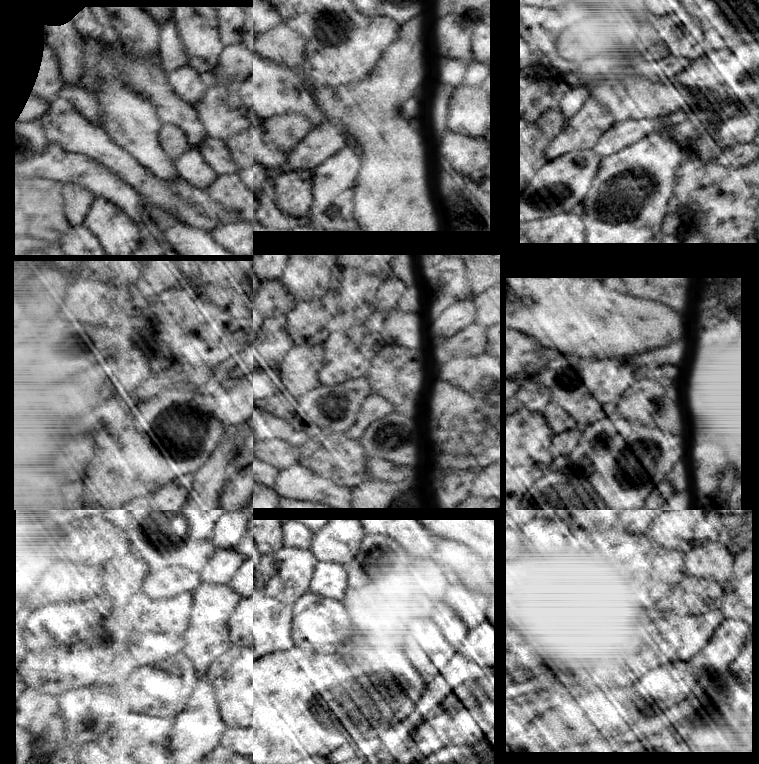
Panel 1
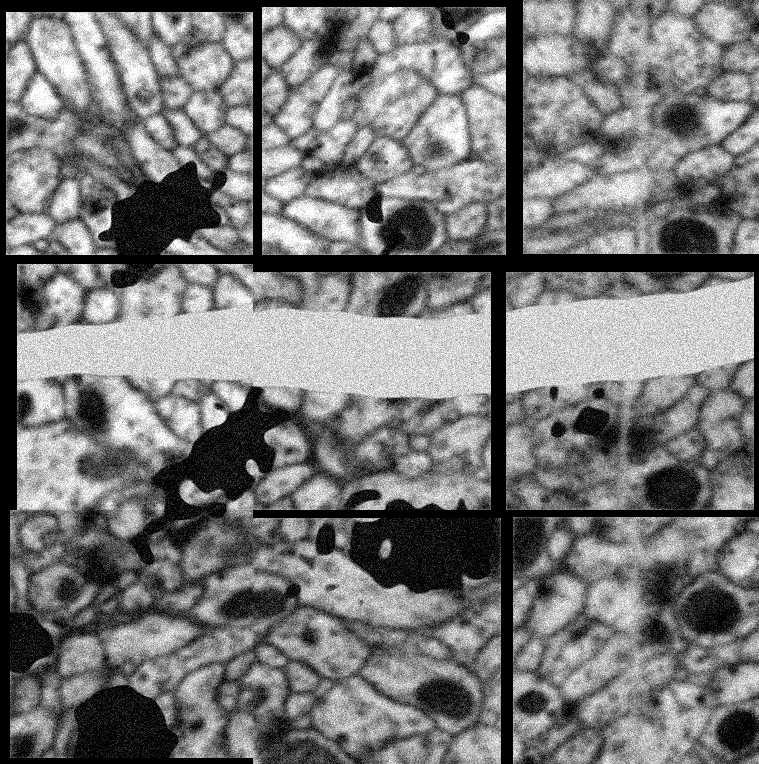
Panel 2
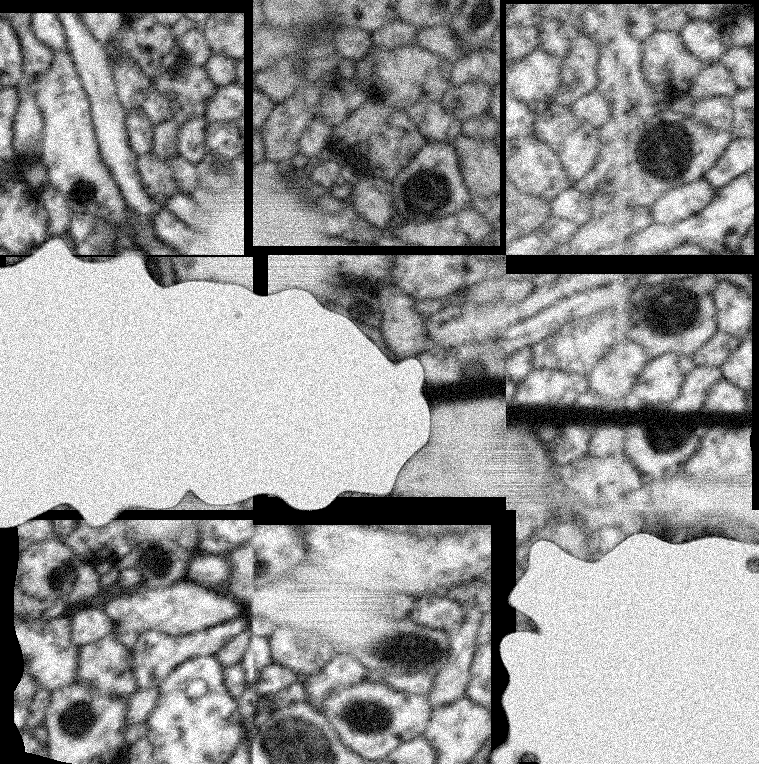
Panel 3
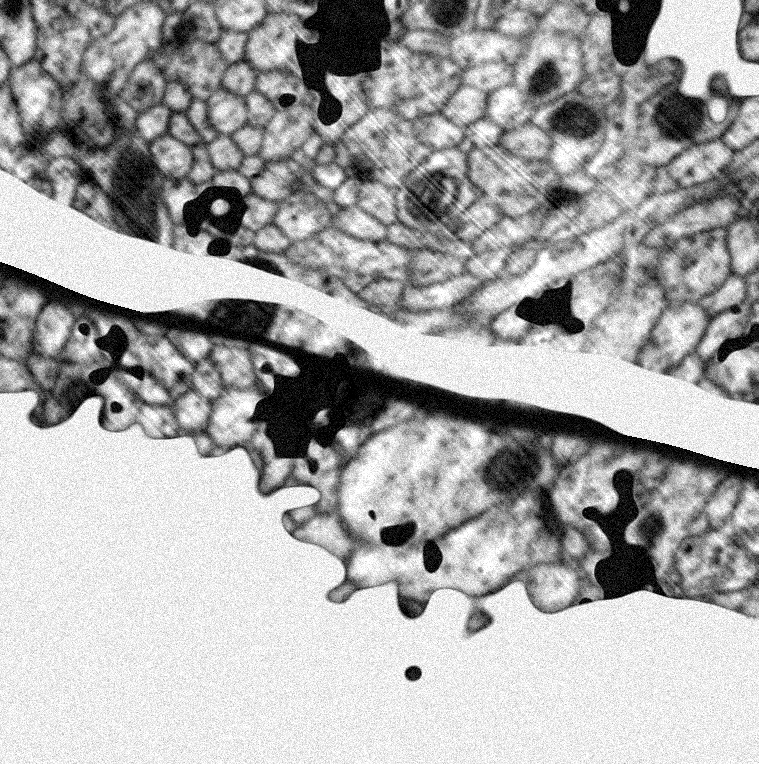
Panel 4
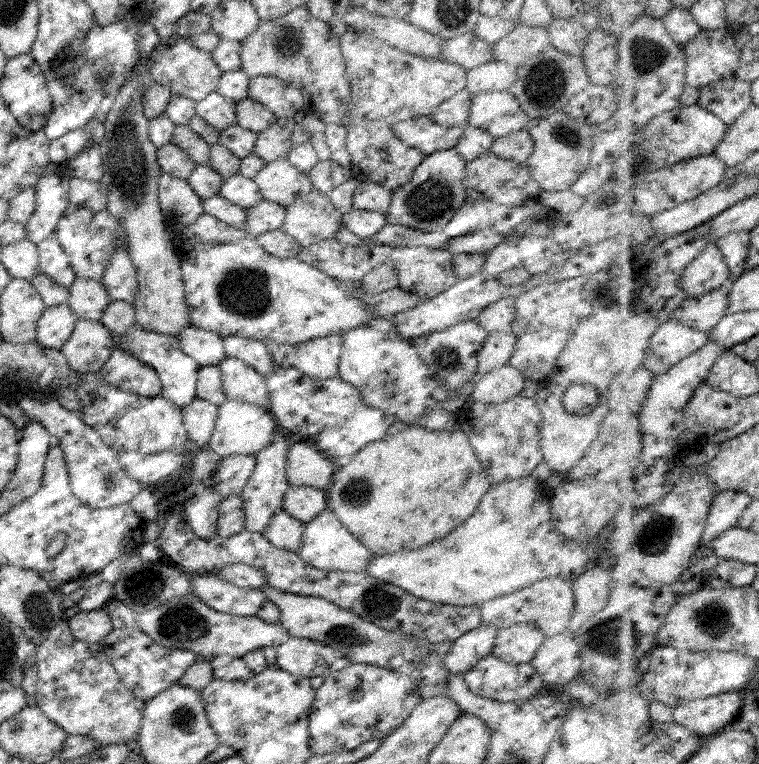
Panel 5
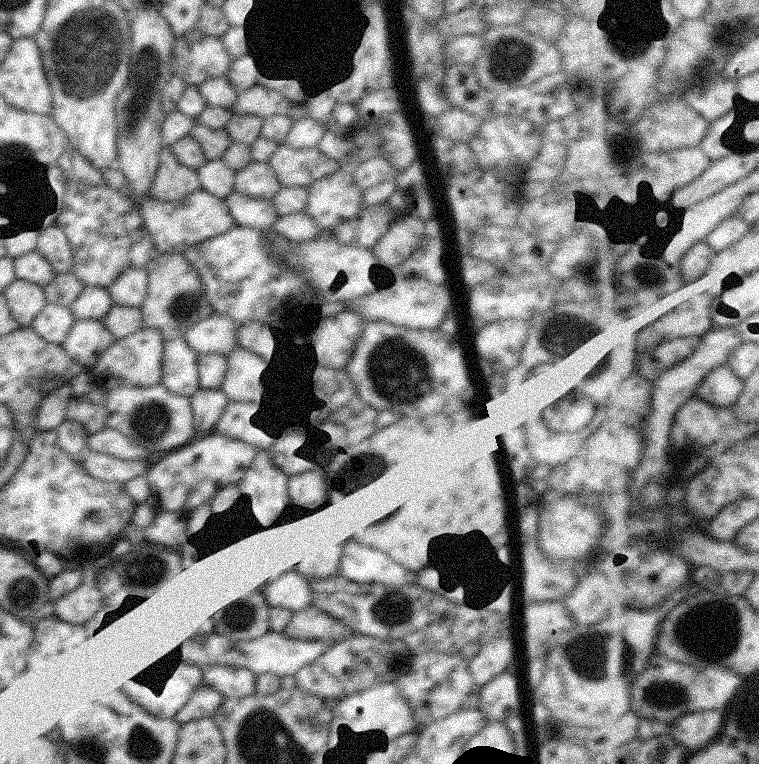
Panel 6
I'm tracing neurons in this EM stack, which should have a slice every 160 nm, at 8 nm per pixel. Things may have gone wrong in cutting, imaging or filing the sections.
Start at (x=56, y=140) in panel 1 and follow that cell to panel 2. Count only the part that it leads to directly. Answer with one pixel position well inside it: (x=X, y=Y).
(x=41, y=99)

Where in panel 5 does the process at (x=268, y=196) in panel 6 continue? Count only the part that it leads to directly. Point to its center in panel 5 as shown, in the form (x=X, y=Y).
(x=238, y=190)

